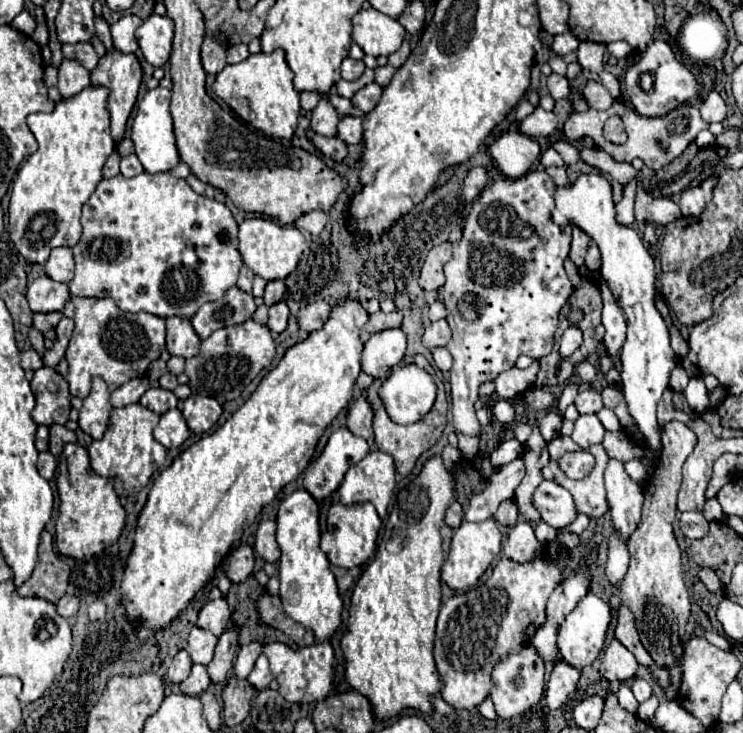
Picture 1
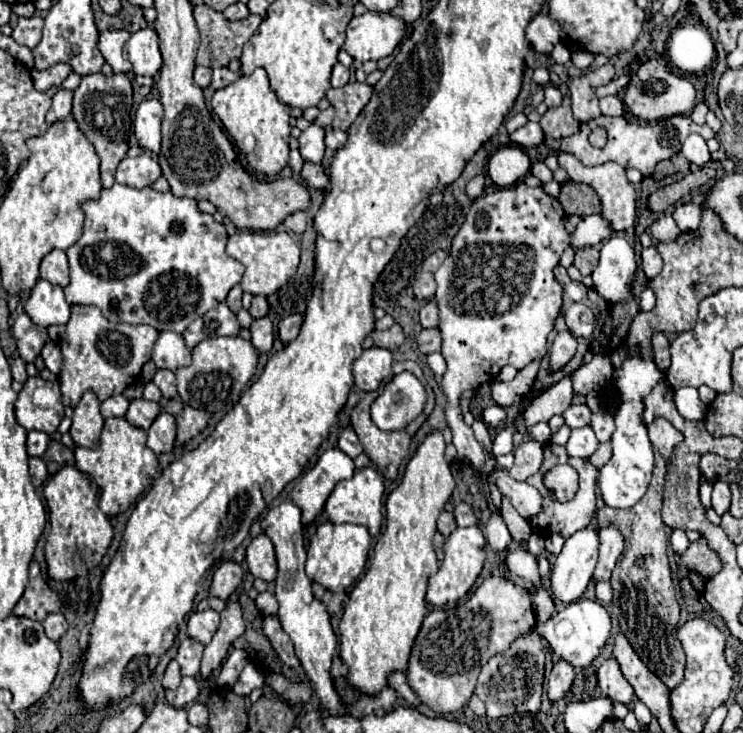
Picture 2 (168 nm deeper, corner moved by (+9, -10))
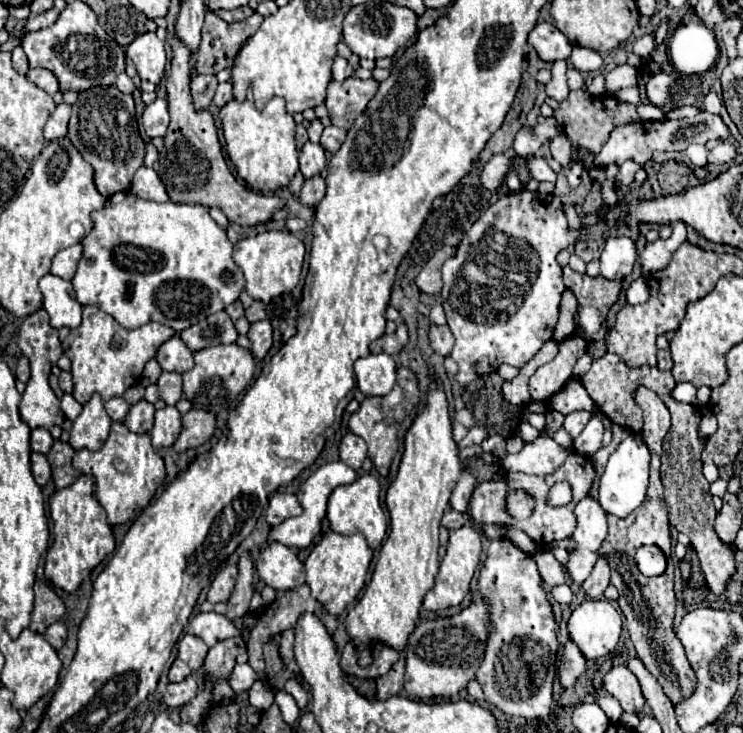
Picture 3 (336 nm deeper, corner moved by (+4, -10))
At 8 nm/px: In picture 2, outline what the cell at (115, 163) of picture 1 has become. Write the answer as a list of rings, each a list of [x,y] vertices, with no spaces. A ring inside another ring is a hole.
[[[103,73],[85,75],[75,89],[73,97],[73,117],[77,119],[81,131],[95,145],[97,155],[101,157],[101,183],[103,187],[111,187],[115,183],[115,169],[119,161],[125,157],[129,145],[127,137],[131,131],[131,81],[125,73],[113,73],[111,77]]]

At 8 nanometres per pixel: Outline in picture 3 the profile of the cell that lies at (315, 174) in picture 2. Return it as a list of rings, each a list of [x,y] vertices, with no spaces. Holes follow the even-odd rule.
[[[320,175],[306,179],[302,193],[300,193],[300,203],[308,205],[308,207],[316,207],[320,203],[320,199],[324,197],[324,193],[326,193],[326,185],[324,185],[324,179]]]

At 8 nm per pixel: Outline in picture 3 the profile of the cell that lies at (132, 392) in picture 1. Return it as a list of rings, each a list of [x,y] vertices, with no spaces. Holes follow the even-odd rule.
[[[114,397],[114,399],[108,399],[108,401],[104,403],[104,409],[106,409],[106,413],[108,413],[108,417],[110,417],[112,421],[124,421],[130,405],[128,405],[122,397]]]

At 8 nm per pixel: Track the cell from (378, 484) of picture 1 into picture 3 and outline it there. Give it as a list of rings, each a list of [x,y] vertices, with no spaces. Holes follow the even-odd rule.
[[[362,475],[350,485],[336,487],[332,491],[332,495],[328,497],[328,509],[326,509],[330,529],[334,533],[340,533],[340,535],[362,533],[372,551],[380,549],[380,545],[382,545],[382,541],[386,537],[388,521],[386,521],[386,515],[384,515],[384,511],[380,507],[380,497],[378,495],[380,495],[380,485],[372,475]]]

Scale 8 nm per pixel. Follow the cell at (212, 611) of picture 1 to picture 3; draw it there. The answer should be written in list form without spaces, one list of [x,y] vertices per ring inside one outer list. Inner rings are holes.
[[[214,611],[194,615],[188,623],[186,633],[200,637],[208,647],[228,637],[240,637],[240,629],[236,629],[236,625],[230,619],[226,619],[226,615],[218,615]]]

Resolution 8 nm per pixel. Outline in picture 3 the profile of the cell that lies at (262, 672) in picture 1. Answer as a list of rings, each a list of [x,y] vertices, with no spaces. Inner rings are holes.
[[[244,663],[244,665],[236,665],[234,671],[230,673],[230,687],[236,691],[236,693],[244,693],[252,687],[252,683],[256,681],[256,671]]]

